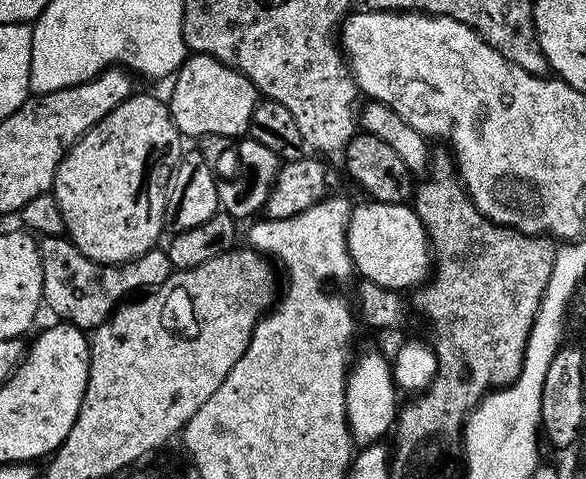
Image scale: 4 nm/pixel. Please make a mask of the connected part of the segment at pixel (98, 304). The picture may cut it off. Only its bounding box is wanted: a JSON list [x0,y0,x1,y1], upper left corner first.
[40,236,175,330]

